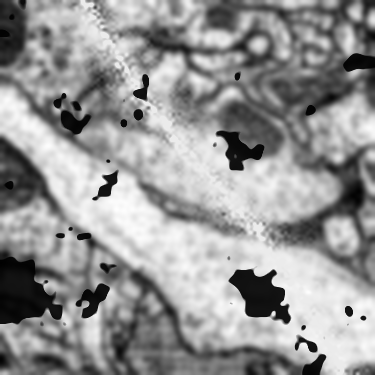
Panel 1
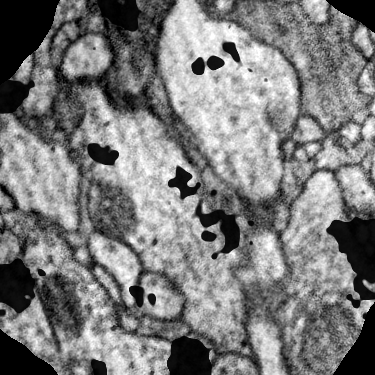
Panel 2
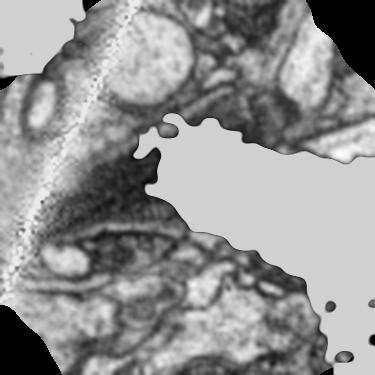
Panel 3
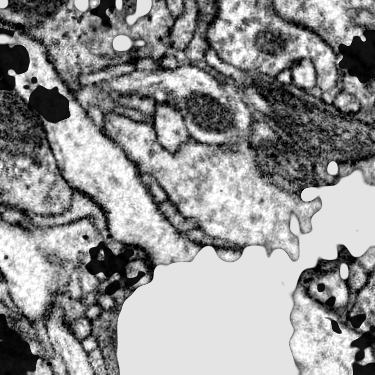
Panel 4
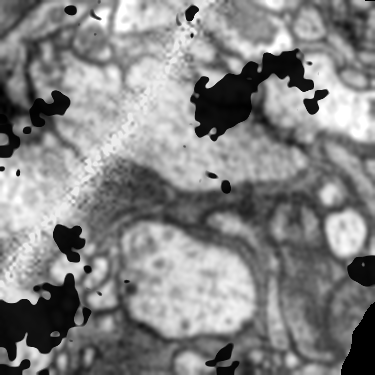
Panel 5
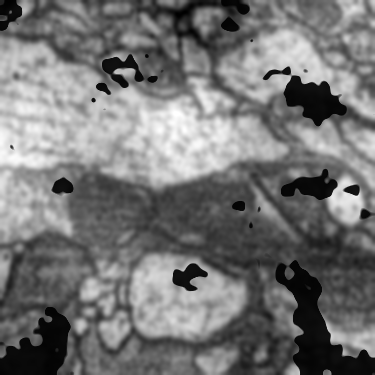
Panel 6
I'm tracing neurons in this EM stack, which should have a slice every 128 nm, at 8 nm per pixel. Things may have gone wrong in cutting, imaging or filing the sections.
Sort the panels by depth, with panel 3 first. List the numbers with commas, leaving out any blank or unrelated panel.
3, 6, 5, 2, 1, 4

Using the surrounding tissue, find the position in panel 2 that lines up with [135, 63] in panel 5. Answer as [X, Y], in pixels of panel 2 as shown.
[166, 329]

